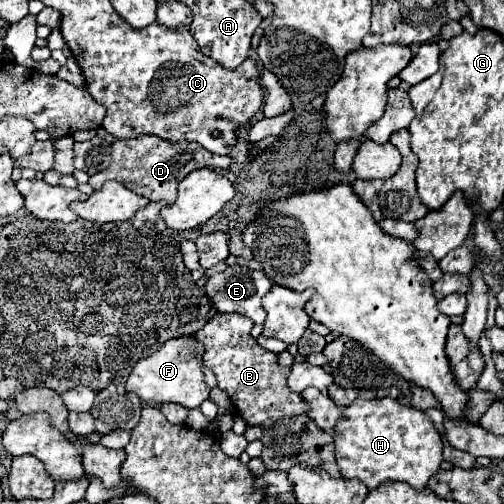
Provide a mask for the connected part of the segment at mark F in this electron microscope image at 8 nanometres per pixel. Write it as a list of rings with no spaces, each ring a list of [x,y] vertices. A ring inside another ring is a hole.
[[[193,337],[171,339],[157,353],[149,355],[149,359],[137,361],[133,373],[127,379],[127,391],[133,391],[143,401],[179,403],[187,409],[199,407],[209,397],[209,387],[201,371],[203,353],[205,353],[203,345]]]

